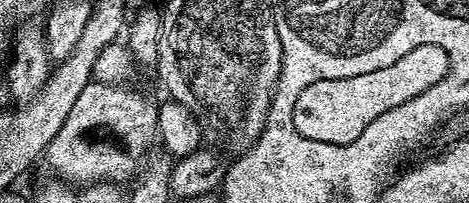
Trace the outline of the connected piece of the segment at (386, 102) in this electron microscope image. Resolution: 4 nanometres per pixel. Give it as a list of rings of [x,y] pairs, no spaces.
[[[425,43],[416,46],[396,62],[370,72],[369,75],[357,79],[315,83],[315,86],[306,89],[297,101],[294,122],[305,136],[322,141],[330,141],[328,136],[344,136],[348,128],[352,128],[356,136],[378,113],[394,105],[400,106],[407,99],[429,93],[447,74],[449,62],[444,49]]]

